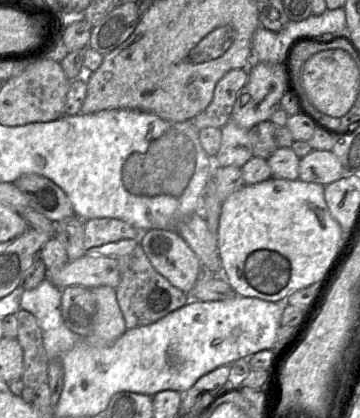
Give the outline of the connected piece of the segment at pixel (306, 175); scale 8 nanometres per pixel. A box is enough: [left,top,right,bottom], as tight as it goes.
[299,150,343,186]

